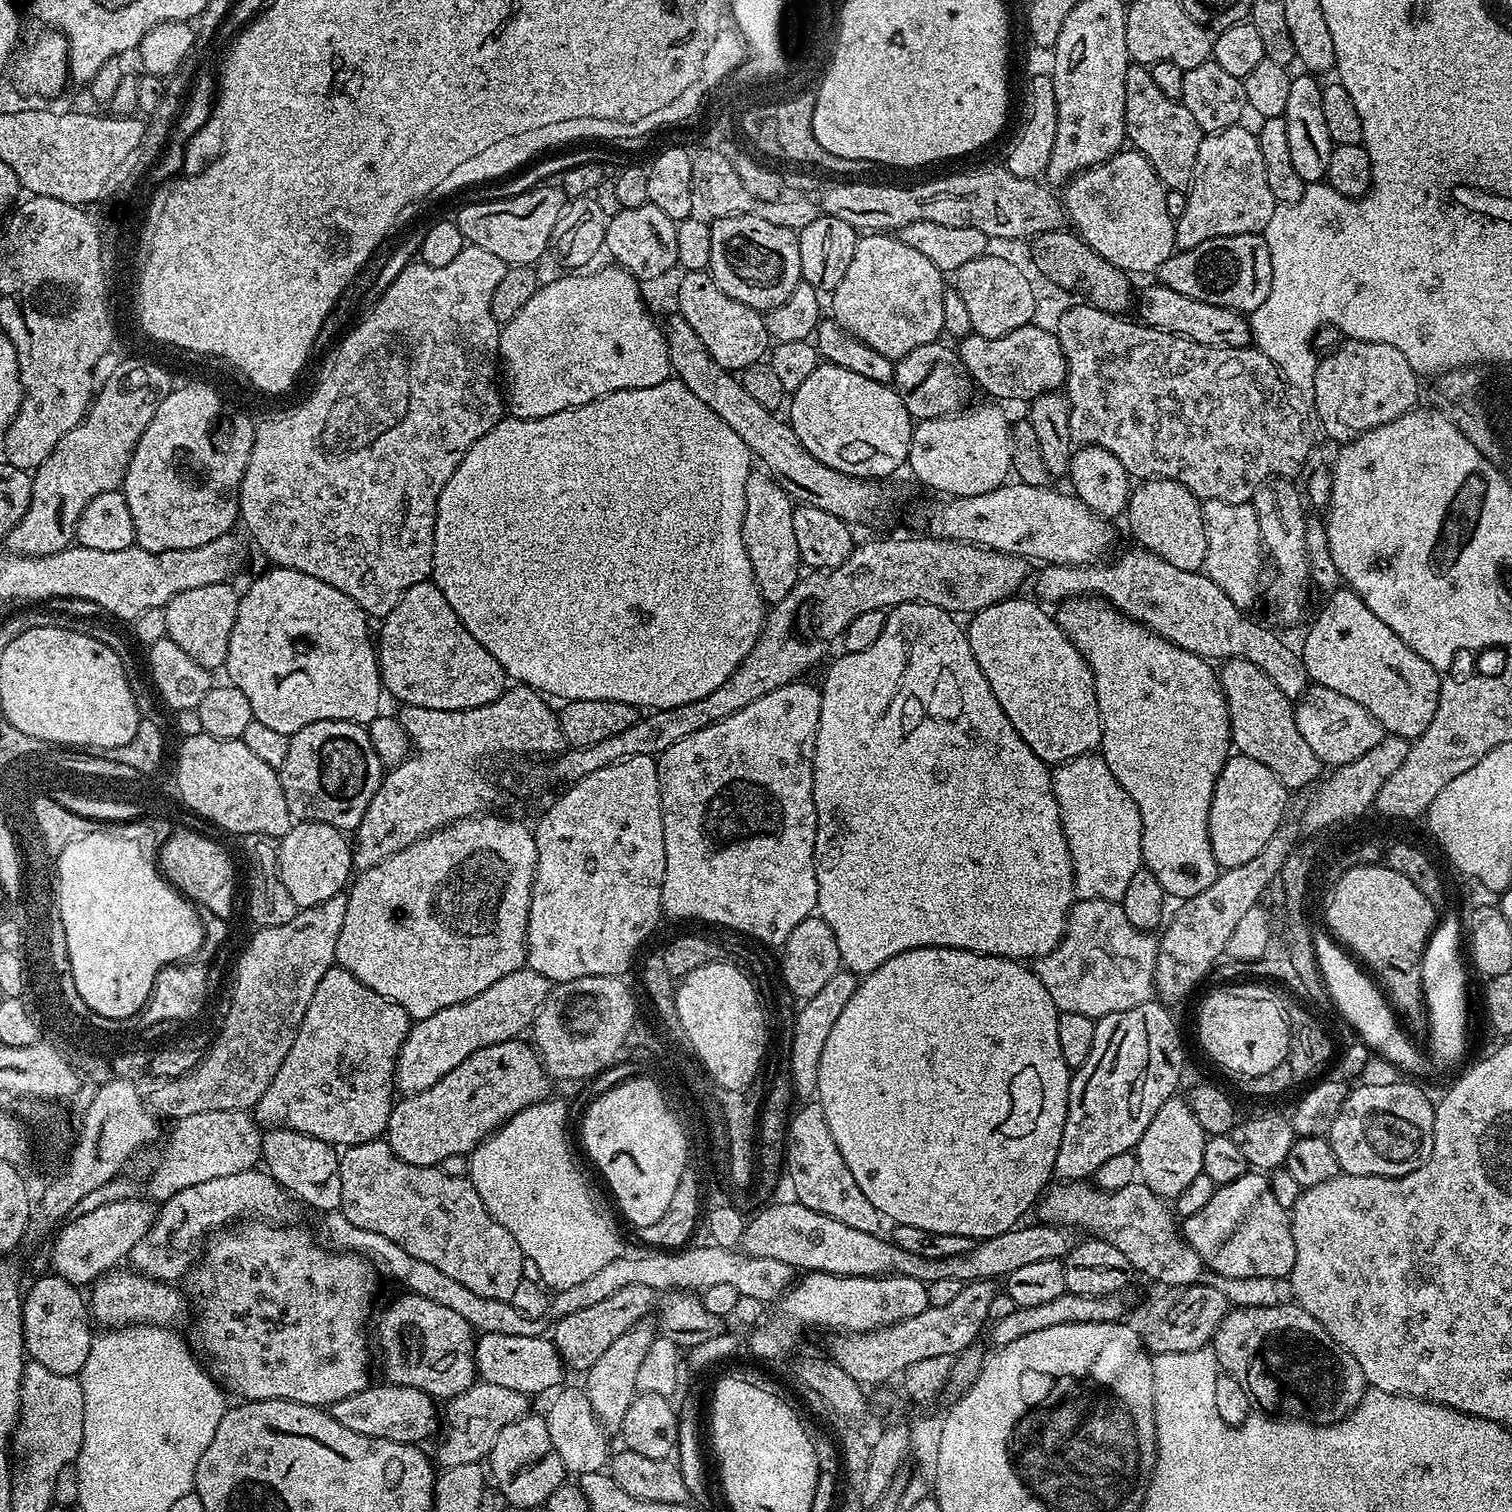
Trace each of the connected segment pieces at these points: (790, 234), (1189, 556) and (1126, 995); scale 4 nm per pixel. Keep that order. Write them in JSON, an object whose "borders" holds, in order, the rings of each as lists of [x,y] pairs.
{"borders":[[[[749,214],[746,216],[722,216],[711,221],[710,262],[707,271],[714,278],[722,294],[730,294],[738,302],[757,310],[776,308],[794,289],[802,283],[800,275],[800,241],[797,233],[790,229],[776,226],[762,218]]],[[[1145,480],[1137,485],[1131,489],[1126,509],[1128,524],[1136,531],[1135,543],[1178,570],[1201,571],[1208,549],[1201,501],[1173,480]]],[[[1077,899],[1068,910],[1064,937],[1053,952],[1035,961],[1034,971],[1050,994],[1057,1012],[1086,1014],[1097,1021],[1115,1011],[1142,1006],[1154,996],[1157,937],[1136,928],[1114,900]]]]}

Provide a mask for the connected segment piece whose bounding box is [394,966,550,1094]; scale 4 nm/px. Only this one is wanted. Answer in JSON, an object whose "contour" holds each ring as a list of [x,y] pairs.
{"contour":[[[525,966],[514,970],[514,974],[506,974],[506,978],[498,978],[494,986],[486,986],[486,990],[474,998],[458,1006],[446,1006],[446,1010],[438,1010],[438,1014],[430,1014],[430,1018],[415,1021],[396,1058],[395,1087],[399,1091],[401,1088],[404,1094],[421,1092],[434,1086],[438,1078],[450,1074],[450,1070],[474,1054],[474,1050],[517,1039],[523,1028],[524,1031],[531,1029],[536,1012],[546,1002],[549,991],[549,980]]]}

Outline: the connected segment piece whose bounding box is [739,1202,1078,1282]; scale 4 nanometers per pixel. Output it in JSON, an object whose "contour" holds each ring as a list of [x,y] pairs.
{"contour":[[[798,1202],[792,1204],[769,1203],[761,1207],[756,1217],[749,1219],[744,1226],[744,1233],[739,1242],[739,1247],[744,1255],[754,1258],[775,1258],[778,1262],[786,1262],[794,1270],[804,1270],[807,1264],[948,1264],[948,1278],[958,1278],[962,1282],[969,1280],[991,1280],[996,1276],[1007,1278],[1014,1270],[1027,1266],[1033,1262],[1043,1260],[1063,1261],[1070,1249],[1078,1242],[1078,1236],[1073,1229],[1062,1224],[1045,1224],[1035,1222],[1026,1228],[1017,1226],[1006,1230],[997,1236],[973,1243],[966,1254],[954,1254],[950,1258],[922,1258],[922,1254],[910,1254],[910,1250],[902,1250],[891,1239],[880,1234],[865,1234],[863,1230],[854,1230],[854,1226],[846,1226],[842,1222],[834,1222],[834,1218],[826,1218],[826,1214],[818,1214],[818,1210],[810,1210]]]}

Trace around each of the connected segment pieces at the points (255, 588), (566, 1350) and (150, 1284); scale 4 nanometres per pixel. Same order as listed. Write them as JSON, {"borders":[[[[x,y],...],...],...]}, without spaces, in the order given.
{"borders":[[[[279,566],[269,567],[269,572],[264,572],[248,589],[243,589],[240,601],[238,602],[238,614],[234,622],[234,630],[230,630],[230,646],[228,647],[228,657],[224,660],[224,668],[228,672],[227,679],[242,694],[246,694],[246,699],[250,701],[250,710],[252,711],[253,720],[265,723],[273,730],[278,730],[278,734],[292,737],[295,732],[310,726],[314,722],[323,720],[345,720],[355,724],[367,726],[371,720],[381,715],[380,696],[382,697],[382,685],[380,682],[380,662],[378,659],[377,649],[374,647],[374,640],[368,637],[368,623],[370,617],[367,612],[363,612],[342,590],[322,582],[322,578],[314,578],[302,570],[293,568],[281,568]]],[[[641,1284],[622,1286],[622,1290],[610,1294],[610,1298],[606,1298],[603,1302],[559,1317],[555,1321],[556,1329],[550,1332],[550,1339],[556,1345],[565,1365],[569,1369],[577,1368],[580,1374],[587,1373],[588,1368],[594,1366],[594,1362],[598,1362],[598,1358],[602,1358],[604,1351],[616,1339],[622,1338],[622,1334],[626,1334],[626,1330],[630,1330],[647,1317],[644,1315],[652,1308],[652,1296],[654,1297],[654,1289],[650,1286]]],[[[135,1270],[120,1271],[106,1272],[91,1285],[90,1316],[97,1325],[104,1324],[100,1326],[108,1330],[122,1328],[129,1324],[176,1326],[176,1323],[183,1318],[184,1312],[180,1309],[182,1292],[175,1283],[151,1280],[149,1276],[143,1276]]]]}

